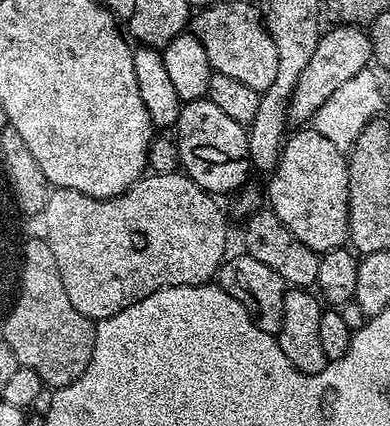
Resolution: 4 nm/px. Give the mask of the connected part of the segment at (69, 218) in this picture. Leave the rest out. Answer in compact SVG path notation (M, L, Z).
M181 171L166 174L147 172L139 177L138 182L131 189L108 199L84 195L80 191L71 189L51 188L48 203L41 215L46 217L47 222L50 223L48 241L52 243L53 253L57 254L56 267L60 271L60 279L64 283L64 291L68 291L68 300L71 301L72 307L76 307L76 311L80 311L80 315L97 323L103 321L105 317L116 315L116 311L124 311L124 307L132 307L132 303L152 295L152 291L160 291L164 287L173 285L207 284L217 274L219 265L222 264L228 253L226 250L226 217L222 214L221 207L214 201L217 200Z

